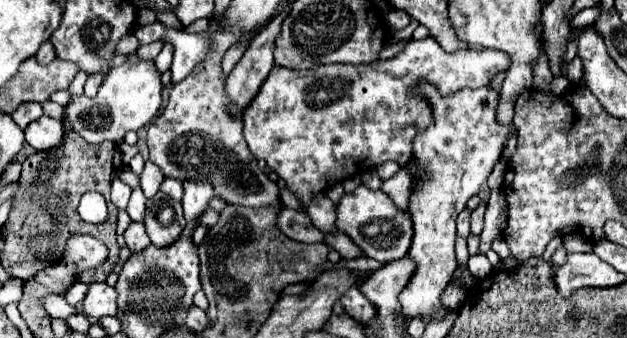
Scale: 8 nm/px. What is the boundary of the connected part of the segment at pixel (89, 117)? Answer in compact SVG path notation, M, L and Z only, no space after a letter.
M133 60L123 66L111 68L105 76L103 84L95 98L71 96L65 106L65 120L81 138L89 144L101 144L103 140L111 140L121 144L129 130L139 130L147 126L161 106L161 74L151 60Z

